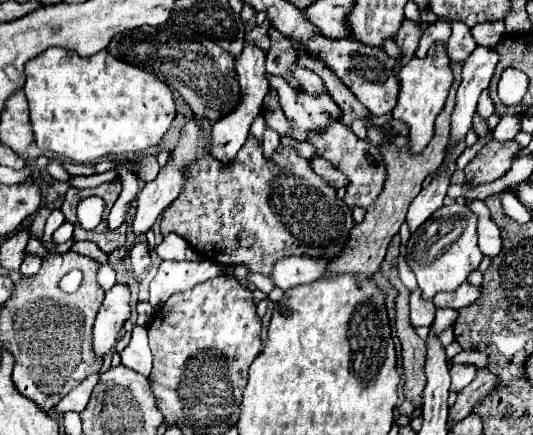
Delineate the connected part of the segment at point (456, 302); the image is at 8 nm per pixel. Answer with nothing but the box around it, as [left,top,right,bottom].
[432,282,482,310]

